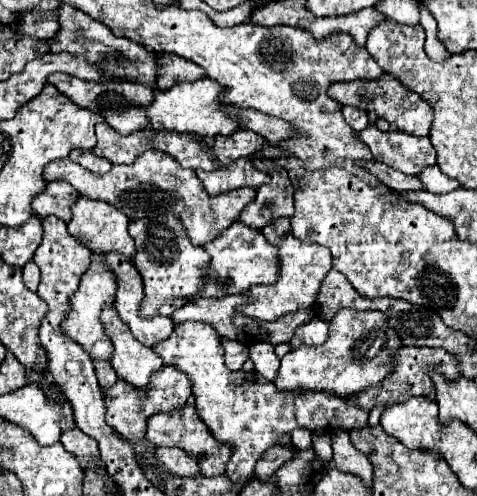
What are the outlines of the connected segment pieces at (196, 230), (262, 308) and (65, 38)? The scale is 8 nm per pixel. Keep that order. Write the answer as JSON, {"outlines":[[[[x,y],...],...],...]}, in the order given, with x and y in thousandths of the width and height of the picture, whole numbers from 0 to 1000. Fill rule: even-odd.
{"outlines":[[[[323,302],[302,306],[302,315],[294,315],[281,335],[235,335],[235,343],[218,355],[172,339],[147,319],[113,323],[92,339],[92,363],[143,363],[172,395],[218,403],[252,419],[273,444],[365,431],[386,452],[407,496],[428,496],[432,488],[444,488],[453,476],[461,476],[461,468],[503,435],[512,415],[537,399],[537,379],[524,375],[440,395],[407,343],[382,339],[356,310]]],[[[579,440],[570,452],[558,452],[549,460],[549,472],[558,476],[558,484],[583,500],[583,516],[587,516],[587,560],[579,573],[570,577],[532,577],[520,585],[520,597],[528,601],[524,613],[503,617],[499,629],[549,645],[549,649],[570,649],[583,645],[595,633],[608,629],[625,629],[633,621],[654,621],[658,605],[671,589],[671,573],[679,565],[679,556],[692,548],[696,540],[696,520],[688,500],[679,496],[658,496],[658,492],[637,492],[629,484],[621,484],[612,476],[608,464],[608,444],[604,440]]],[[[130,8],[126,24],[126,60],[117,65],[117,77],[109,81],[109,105],[147,105],[155,113],[176,113],[184,125],[201,129],[205,137],[218,137],[226,153],[243,157],[268,157],[277,165],[294,165],[306,173],[327,169],[327,109],[306,101],[298,89],[285,89],[264,77],[243,77],[218,48],[205,40],[193,40],[184,28],[168,24],[164,16],[147,8]]]]}

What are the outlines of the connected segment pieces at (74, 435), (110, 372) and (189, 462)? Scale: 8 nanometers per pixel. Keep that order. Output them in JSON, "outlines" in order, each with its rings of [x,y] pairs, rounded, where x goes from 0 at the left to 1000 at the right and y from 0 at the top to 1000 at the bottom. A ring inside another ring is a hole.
{"outlines":[[[[155,863],[155,867],[143,867],[130,875],[130,887],[134,903],[155,915],[164,923],[164,931],[172,935],[176,948],[184,944],[201,944],[197,927],[210,927],[205,919],[205,891],[189,879],[180,879],[176,871],[168,871],[168,863]]],[[[193,726],[193,734],[197,734],[201,758],[205,758],[210,782],[214,782],[214,786],[231,782],[231,778],[243,770],[243,762],[247,762],[243,750],[239,750],[239,742],[235,742],[235,734],[222,730],[222,726]]],[[[327,903],[323,919],[331,931],[352,944],[352,952],[369,960],[415,960],[415,940],[411,931],[377,903]]]]}

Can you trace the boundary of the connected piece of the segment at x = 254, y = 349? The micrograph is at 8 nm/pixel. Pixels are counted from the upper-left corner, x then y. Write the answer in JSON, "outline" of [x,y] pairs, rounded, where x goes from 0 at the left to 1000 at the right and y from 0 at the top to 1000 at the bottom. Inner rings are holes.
{"outline":[[[541,690],[524,698],[524,722],[537,734],[537,750],[549,754],[553,762],[562,762],[566,770],[579,766],[583,742],[587,742],[587,726],[574,714],[574,698],[562,690]]]}

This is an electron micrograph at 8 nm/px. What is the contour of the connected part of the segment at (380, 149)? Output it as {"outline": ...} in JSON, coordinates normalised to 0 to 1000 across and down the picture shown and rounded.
{"outline":[[[784,250],[755,264],[755,278],[767,278],[792,327],[839,343],[847,351],[876,351],[897,335],[914,331],[914,306],[901,278],[876,278],[834,262],[797,266]]]}

